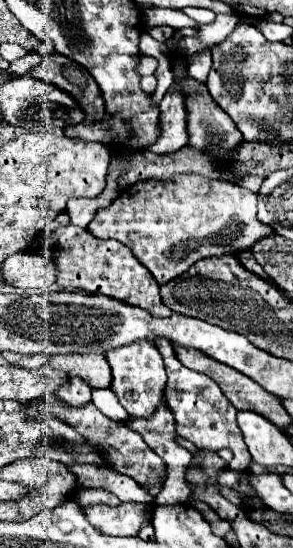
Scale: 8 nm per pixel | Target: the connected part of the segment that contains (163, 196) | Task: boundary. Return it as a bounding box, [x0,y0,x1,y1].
[90,174,272,286]

